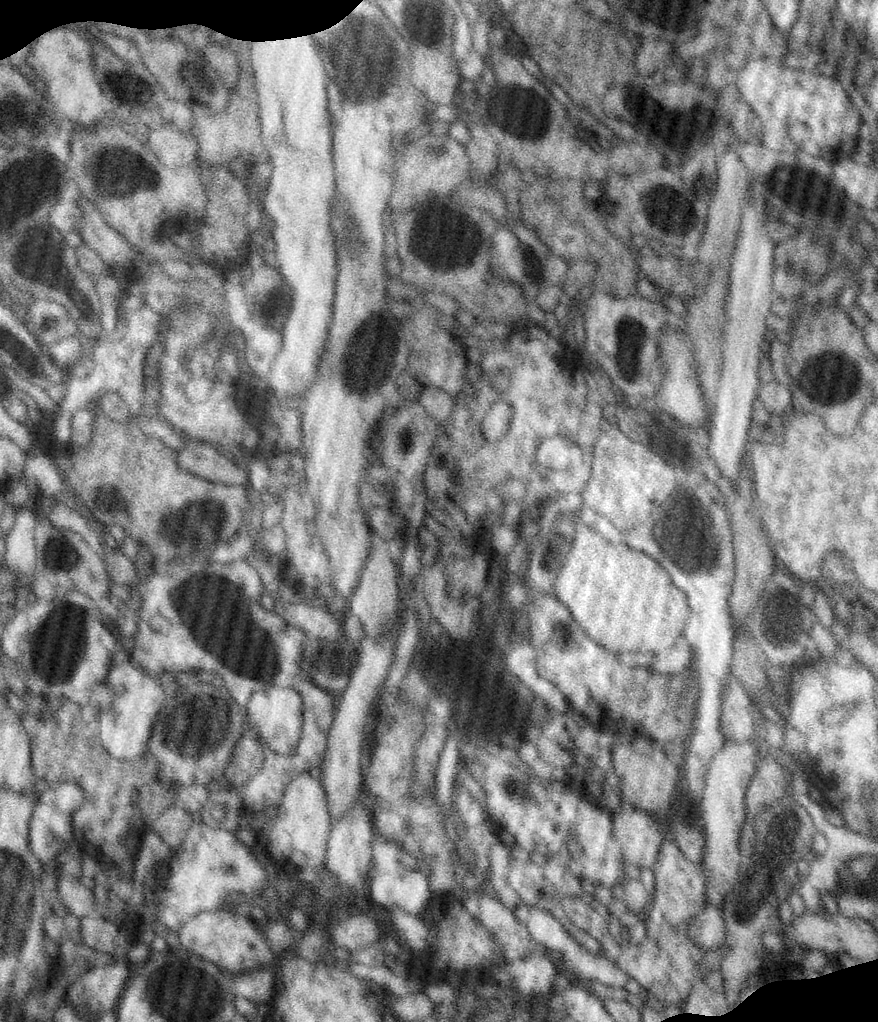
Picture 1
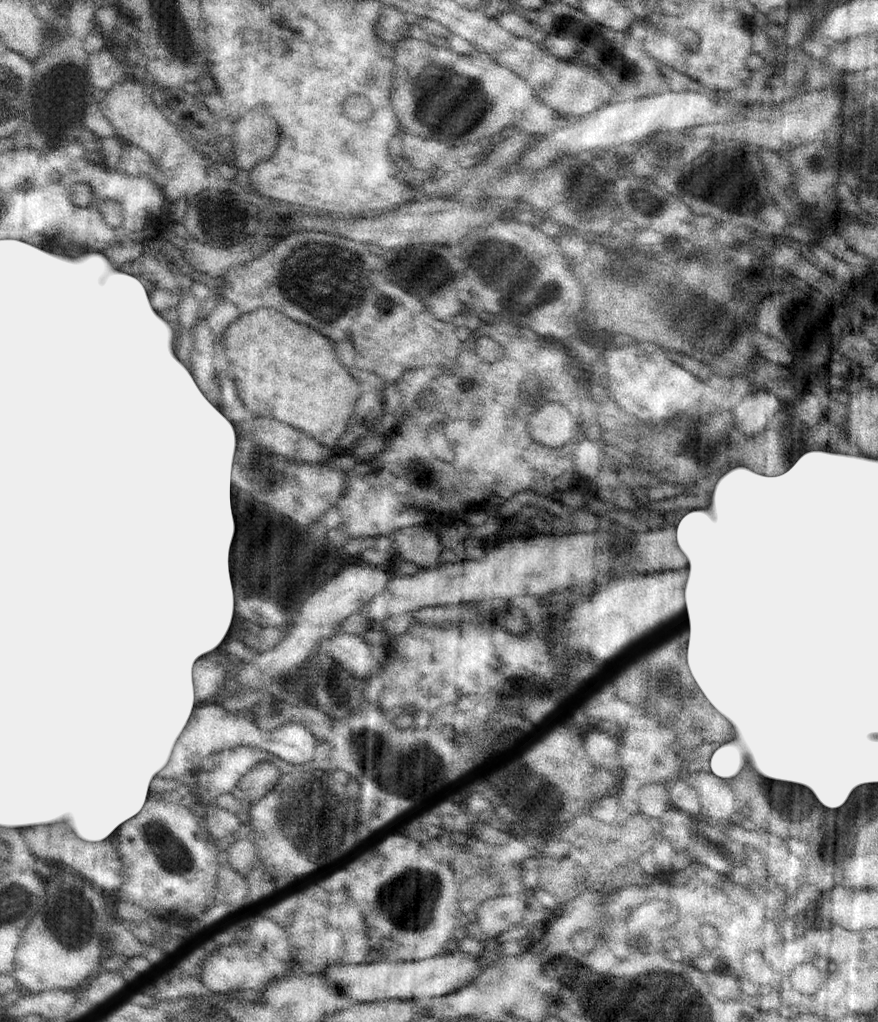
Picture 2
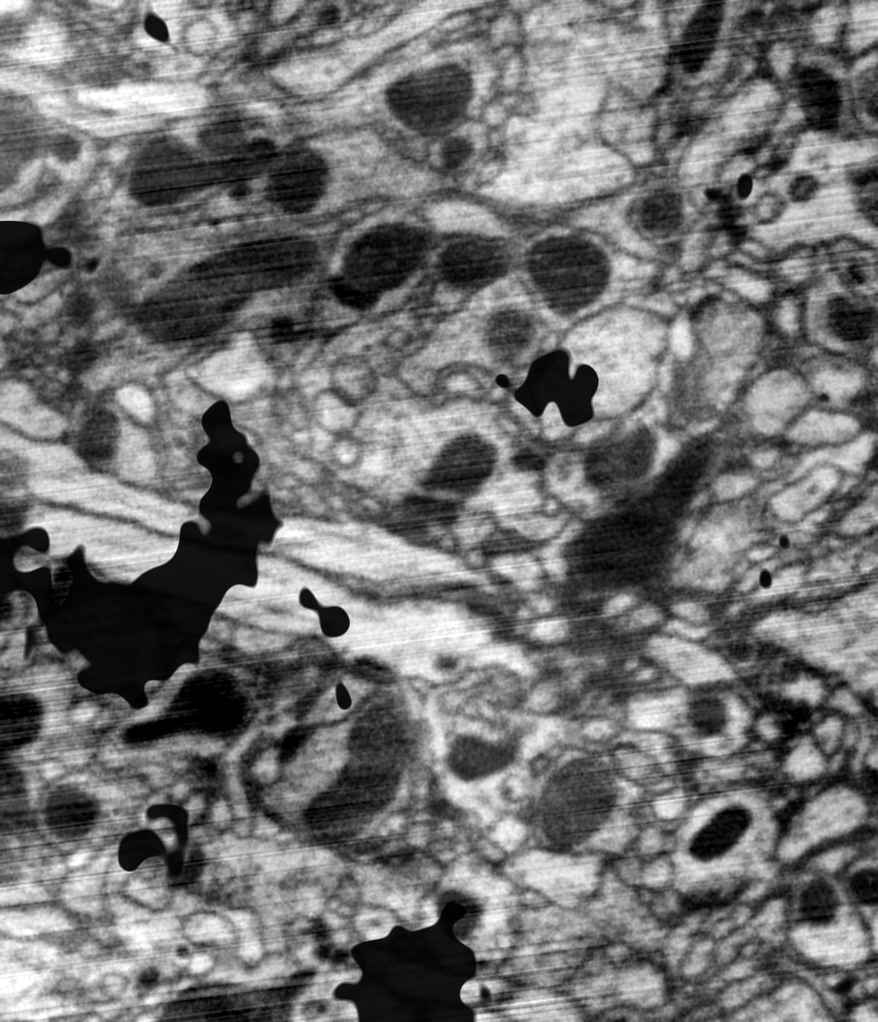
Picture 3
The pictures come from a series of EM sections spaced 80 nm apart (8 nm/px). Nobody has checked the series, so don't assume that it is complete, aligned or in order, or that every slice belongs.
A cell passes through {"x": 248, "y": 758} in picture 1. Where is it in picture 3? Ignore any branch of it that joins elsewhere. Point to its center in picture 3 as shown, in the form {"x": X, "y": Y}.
{"x": 637, "y": 766}

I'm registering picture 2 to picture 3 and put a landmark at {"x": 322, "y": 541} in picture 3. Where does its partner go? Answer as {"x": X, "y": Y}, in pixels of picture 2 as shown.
{"x": 567, "y": 559}

